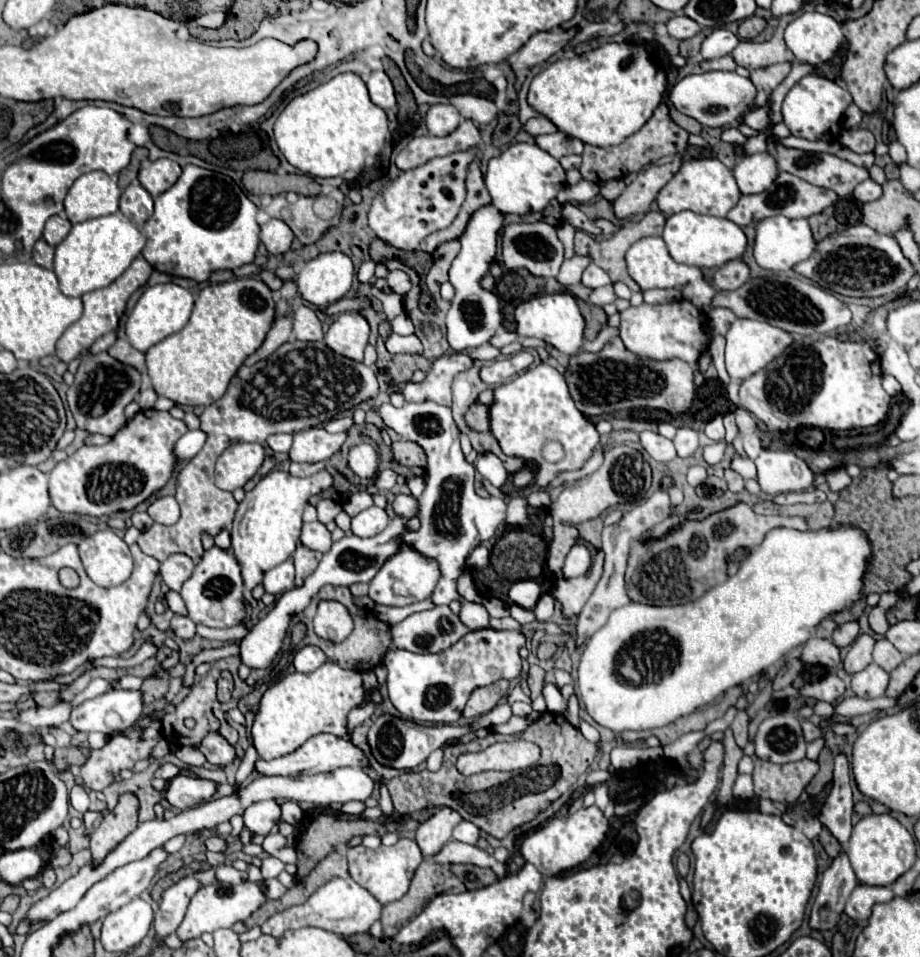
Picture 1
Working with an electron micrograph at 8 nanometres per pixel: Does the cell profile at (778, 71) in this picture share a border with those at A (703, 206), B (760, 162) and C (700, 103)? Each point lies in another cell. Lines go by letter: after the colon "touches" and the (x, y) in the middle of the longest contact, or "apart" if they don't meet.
A: apart
B: apart
C: touches (755, 89)

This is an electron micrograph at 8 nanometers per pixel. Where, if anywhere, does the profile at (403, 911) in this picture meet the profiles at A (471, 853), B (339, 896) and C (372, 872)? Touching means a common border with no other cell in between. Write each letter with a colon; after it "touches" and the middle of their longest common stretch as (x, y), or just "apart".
A: touches (439, 862)
B: touches (380, 913)
C: touches (407, 888)

